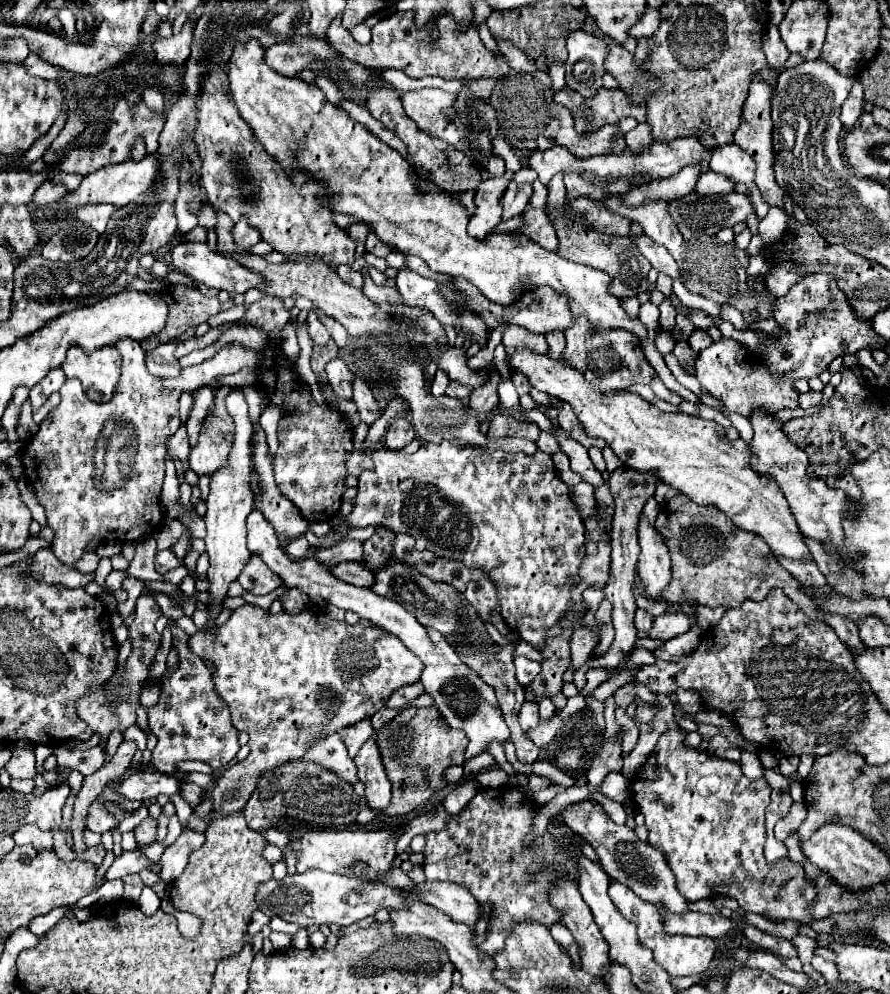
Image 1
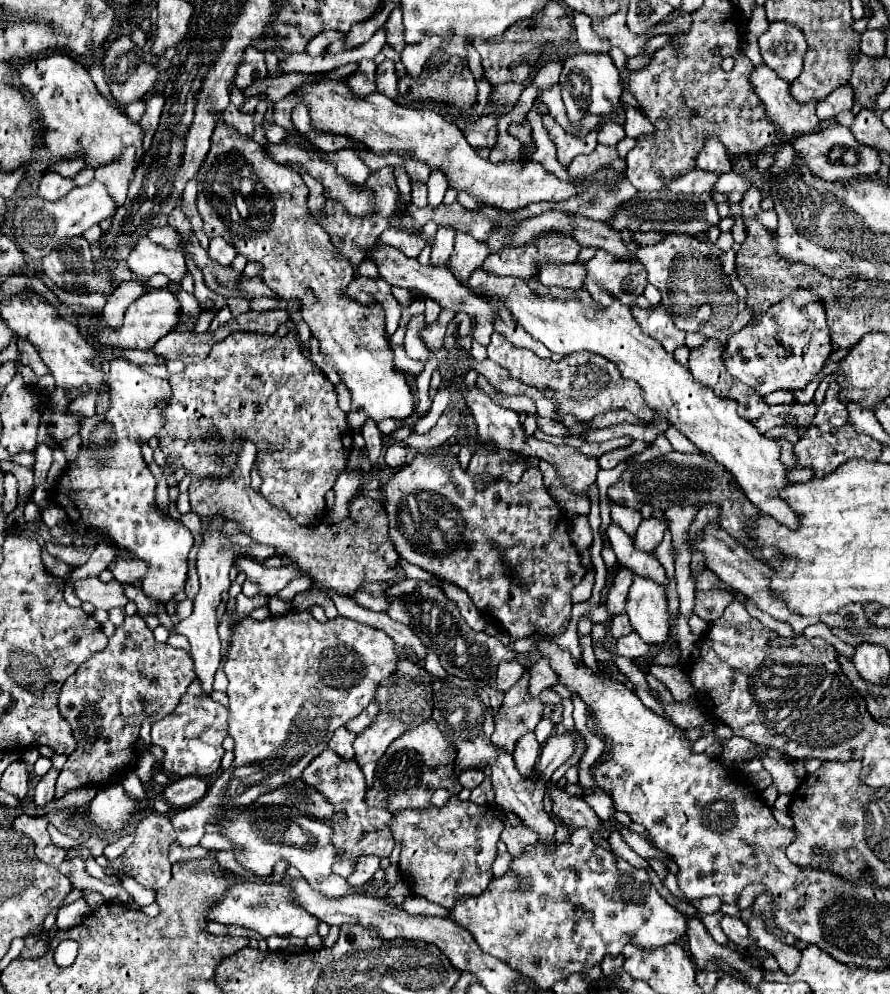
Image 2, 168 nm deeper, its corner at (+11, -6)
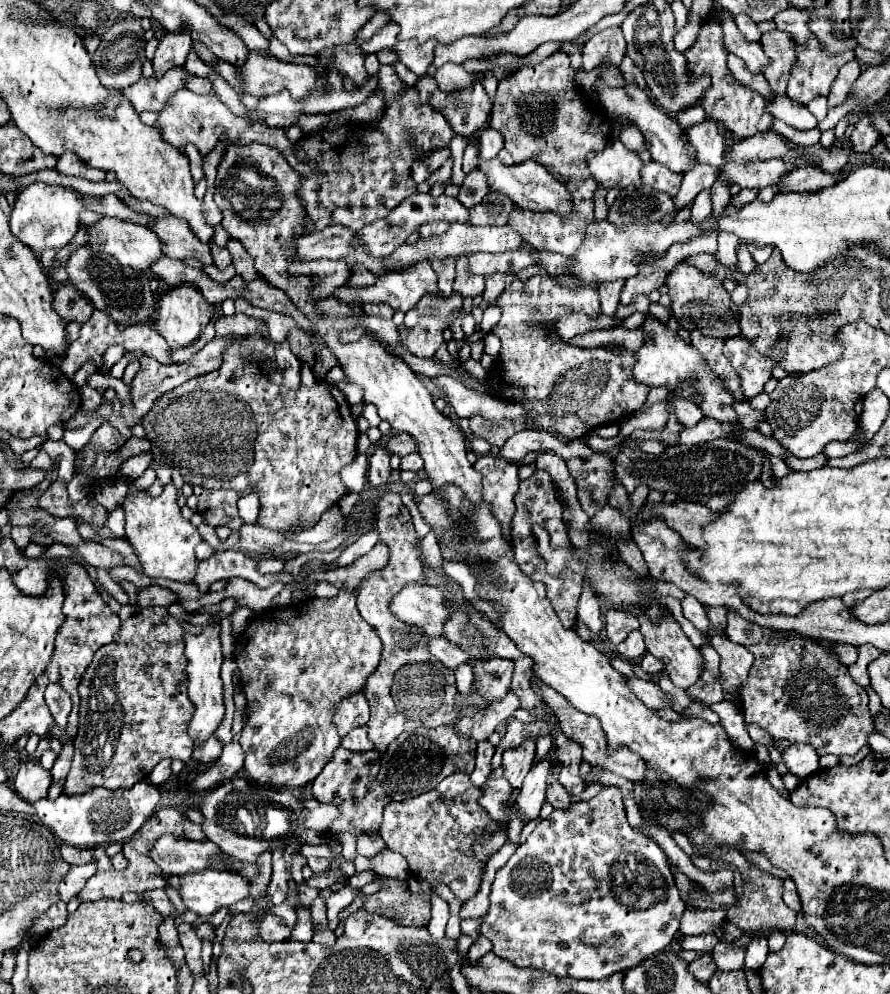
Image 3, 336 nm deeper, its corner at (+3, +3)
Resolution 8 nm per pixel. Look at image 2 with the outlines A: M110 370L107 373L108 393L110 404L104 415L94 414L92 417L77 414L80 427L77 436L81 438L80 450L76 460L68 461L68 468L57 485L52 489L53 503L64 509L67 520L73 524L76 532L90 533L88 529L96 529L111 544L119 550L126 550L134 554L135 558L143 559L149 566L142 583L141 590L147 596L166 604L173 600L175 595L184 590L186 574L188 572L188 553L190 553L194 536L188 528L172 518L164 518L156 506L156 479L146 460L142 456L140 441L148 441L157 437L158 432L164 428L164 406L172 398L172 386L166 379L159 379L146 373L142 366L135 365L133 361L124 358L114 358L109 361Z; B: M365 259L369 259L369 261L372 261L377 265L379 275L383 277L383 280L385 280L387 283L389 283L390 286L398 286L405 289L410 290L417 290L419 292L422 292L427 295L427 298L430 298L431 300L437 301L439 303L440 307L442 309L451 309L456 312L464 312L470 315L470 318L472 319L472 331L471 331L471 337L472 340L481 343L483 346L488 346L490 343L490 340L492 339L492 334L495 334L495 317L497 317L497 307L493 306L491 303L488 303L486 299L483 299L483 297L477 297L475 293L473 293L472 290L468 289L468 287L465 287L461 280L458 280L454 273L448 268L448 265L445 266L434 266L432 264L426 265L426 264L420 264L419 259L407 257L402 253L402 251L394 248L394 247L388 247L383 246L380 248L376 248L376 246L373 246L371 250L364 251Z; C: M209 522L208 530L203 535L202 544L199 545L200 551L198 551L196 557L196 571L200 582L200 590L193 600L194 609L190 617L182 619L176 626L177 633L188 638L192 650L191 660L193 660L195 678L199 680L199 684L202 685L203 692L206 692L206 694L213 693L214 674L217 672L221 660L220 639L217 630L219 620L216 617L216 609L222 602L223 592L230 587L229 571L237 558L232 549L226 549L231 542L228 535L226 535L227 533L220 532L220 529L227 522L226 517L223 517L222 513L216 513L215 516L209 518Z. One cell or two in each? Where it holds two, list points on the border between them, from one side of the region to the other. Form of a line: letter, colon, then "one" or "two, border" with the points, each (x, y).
A: one
B: one
C: one

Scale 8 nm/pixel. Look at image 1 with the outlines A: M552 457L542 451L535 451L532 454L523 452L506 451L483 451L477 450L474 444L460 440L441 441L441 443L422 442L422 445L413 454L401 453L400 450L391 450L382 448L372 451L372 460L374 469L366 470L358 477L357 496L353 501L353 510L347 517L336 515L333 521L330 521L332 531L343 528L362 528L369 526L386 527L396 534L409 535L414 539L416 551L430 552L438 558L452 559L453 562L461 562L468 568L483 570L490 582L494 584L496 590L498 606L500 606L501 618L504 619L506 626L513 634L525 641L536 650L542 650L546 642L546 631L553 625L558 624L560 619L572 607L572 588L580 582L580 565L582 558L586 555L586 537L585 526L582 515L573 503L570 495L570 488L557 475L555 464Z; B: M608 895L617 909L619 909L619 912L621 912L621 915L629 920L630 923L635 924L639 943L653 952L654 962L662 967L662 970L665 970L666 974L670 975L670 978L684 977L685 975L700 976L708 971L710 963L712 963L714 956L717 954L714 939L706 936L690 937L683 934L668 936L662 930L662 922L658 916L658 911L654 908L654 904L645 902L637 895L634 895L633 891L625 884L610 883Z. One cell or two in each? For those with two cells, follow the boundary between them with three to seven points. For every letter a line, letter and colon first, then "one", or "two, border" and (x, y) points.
A: one
B: one

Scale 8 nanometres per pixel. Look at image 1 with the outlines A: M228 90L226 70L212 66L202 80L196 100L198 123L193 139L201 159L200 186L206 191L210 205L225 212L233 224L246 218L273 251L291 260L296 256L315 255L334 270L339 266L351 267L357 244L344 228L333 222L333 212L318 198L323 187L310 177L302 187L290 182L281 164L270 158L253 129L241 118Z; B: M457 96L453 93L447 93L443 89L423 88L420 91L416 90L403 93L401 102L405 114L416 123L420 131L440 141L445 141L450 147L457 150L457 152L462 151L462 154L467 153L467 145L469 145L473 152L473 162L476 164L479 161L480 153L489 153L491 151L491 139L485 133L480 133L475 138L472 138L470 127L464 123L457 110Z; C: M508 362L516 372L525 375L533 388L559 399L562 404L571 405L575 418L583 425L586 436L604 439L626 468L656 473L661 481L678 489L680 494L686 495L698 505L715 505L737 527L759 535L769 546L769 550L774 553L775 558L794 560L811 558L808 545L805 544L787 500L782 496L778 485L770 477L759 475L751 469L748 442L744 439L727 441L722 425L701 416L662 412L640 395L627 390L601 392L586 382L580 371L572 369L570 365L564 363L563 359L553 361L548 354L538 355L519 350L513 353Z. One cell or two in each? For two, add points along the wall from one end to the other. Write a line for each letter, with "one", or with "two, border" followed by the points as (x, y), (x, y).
A: one
B: one
C: one

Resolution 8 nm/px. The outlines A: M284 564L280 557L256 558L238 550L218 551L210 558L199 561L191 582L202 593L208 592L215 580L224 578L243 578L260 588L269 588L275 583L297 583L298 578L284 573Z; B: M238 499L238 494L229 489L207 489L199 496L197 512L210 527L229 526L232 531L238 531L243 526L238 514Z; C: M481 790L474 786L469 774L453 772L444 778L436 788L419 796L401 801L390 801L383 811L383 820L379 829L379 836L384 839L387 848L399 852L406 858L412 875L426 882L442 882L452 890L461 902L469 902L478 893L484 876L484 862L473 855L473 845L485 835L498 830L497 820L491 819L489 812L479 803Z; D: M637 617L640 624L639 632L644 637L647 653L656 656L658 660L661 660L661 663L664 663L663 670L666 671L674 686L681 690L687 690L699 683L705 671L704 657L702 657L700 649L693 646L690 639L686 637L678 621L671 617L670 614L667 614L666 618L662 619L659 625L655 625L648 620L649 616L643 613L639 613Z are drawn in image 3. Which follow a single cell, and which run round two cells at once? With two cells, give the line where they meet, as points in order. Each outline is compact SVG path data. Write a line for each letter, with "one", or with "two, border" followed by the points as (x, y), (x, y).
A: two, border (257, 558), (256, 566), (262, 573), (282, 571)
B: one
C: one
D: one

